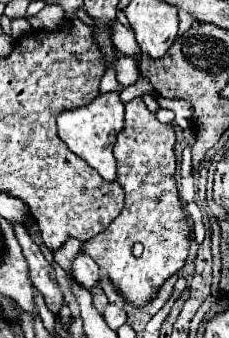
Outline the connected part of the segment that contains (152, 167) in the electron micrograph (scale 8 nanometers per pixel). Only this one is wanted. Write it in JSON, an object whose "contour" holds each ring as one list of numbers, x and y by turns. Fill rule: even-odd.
{"contour":[[141,97,125,103,125,127,113,147,117,159,117,183,125,189,123,213,111,225,83,243,85,253,109,275,121,295,133,305,149,301,161,283,179,271,189,253,189,223,175,187,175,133,147,109],[143,243,143,255,133,255,133,245]]}

